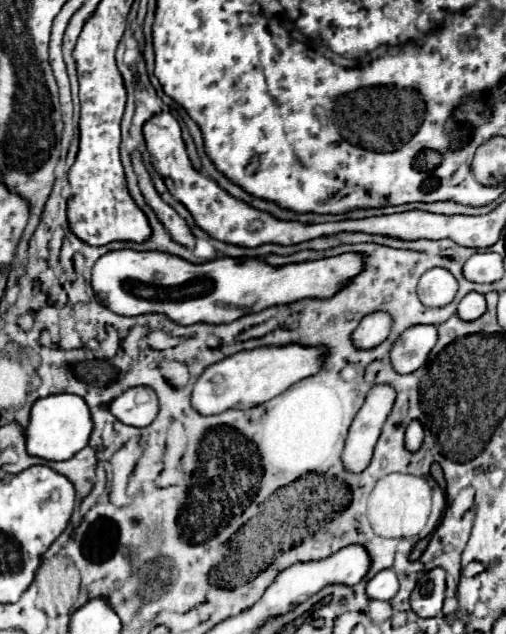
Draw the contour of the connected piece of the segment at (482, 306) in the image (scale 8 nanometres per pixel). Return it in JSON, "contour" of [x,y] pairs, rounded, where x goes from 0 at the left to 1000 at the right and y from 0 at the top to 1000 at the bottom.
{"contour":[[[923,462],[911,472],[903,494],[915,506],[939,506],[958,494],[958,487],[962,487],[962,478],[958,478],[958,468],[951,462]]]}

